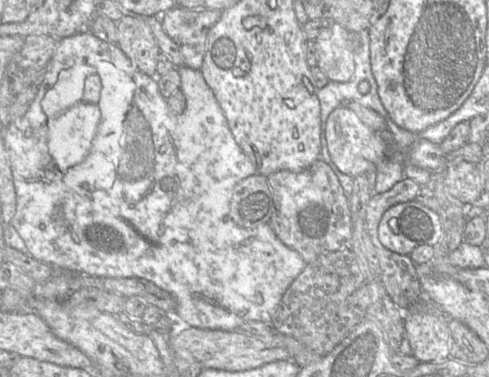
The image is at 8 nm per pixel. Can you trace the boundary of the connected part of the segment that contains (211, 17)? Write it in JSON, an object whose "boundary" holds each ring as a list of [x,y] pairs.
{"boundary":[[[175,7],[161,15],[166,34],[179,46],[184,66],[200,70],[210,29],[222,11]]]}

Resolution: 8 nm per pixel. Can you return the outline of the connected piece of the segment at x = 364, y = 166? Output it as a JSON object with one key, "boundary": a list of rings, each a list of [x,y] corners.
{"boundary":[[[337,107],[329,114],[325,127],[325,138],[331,160],[340,172],[352,178],[376,169],[390,151],[382,132],[367,127],[348,108]]]}

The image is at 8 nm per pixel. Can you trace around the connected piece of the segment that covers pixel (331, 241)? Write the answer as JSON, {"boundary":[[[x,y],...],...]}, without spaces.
{"boundary":[[[318,159],[301,172],[281,170],[270,174],[267,181],[274,200],[274,213],[270,226],[280,241],[298,252],[305,263],[314,261],[318,256],[342,249],[350,249],[352,239],[352,221],[347,196],[335,173],[323,160]]]}

